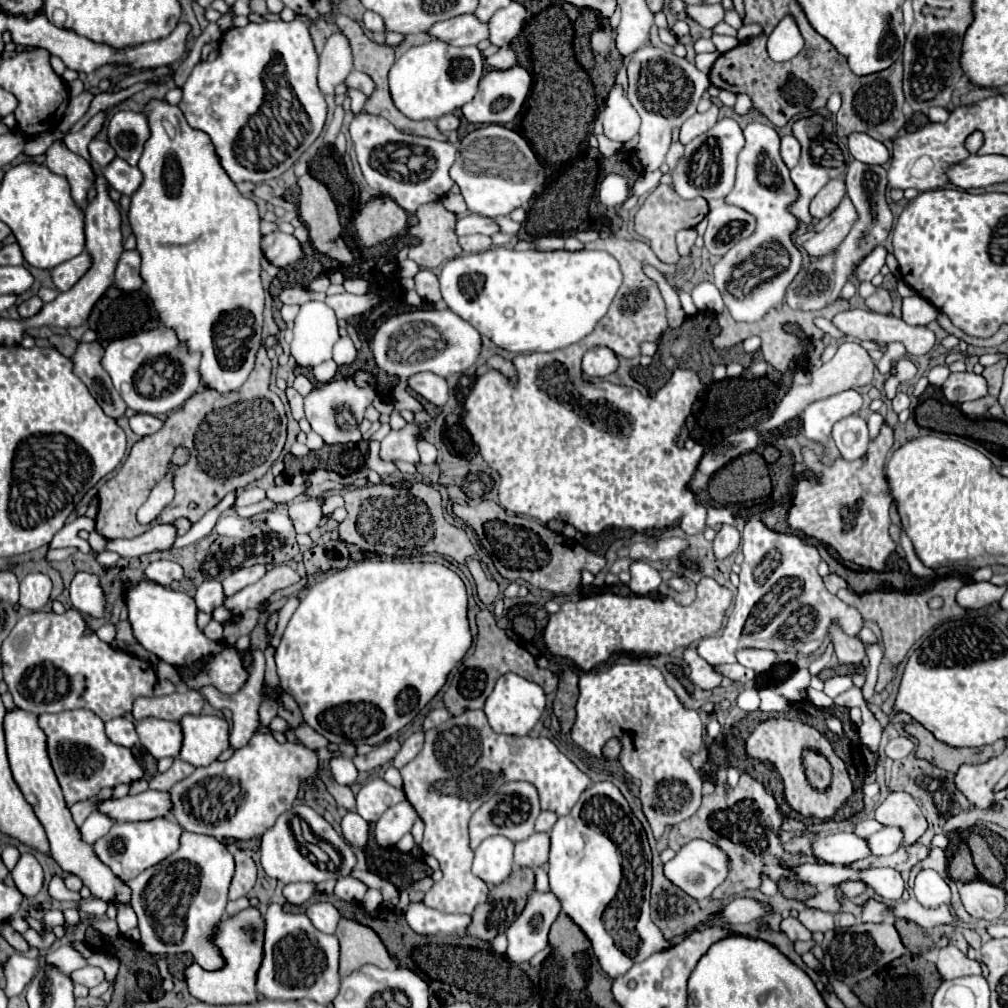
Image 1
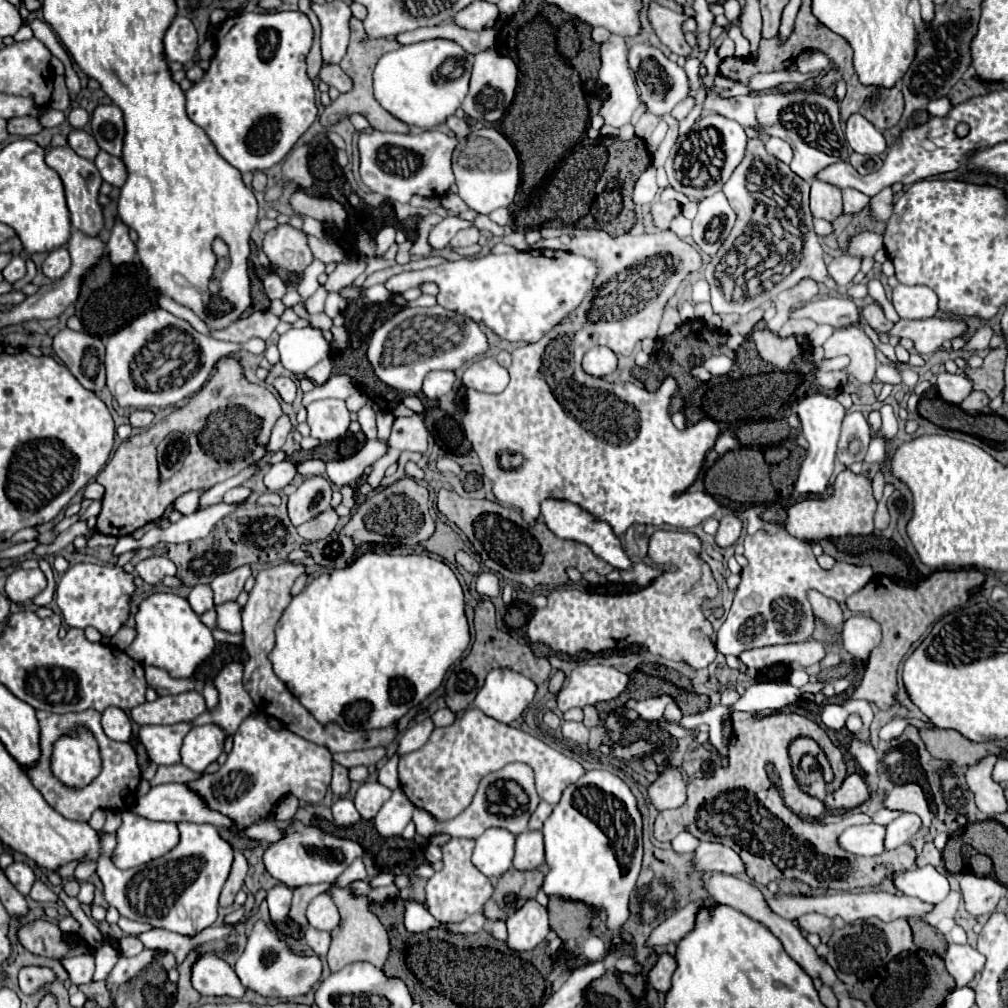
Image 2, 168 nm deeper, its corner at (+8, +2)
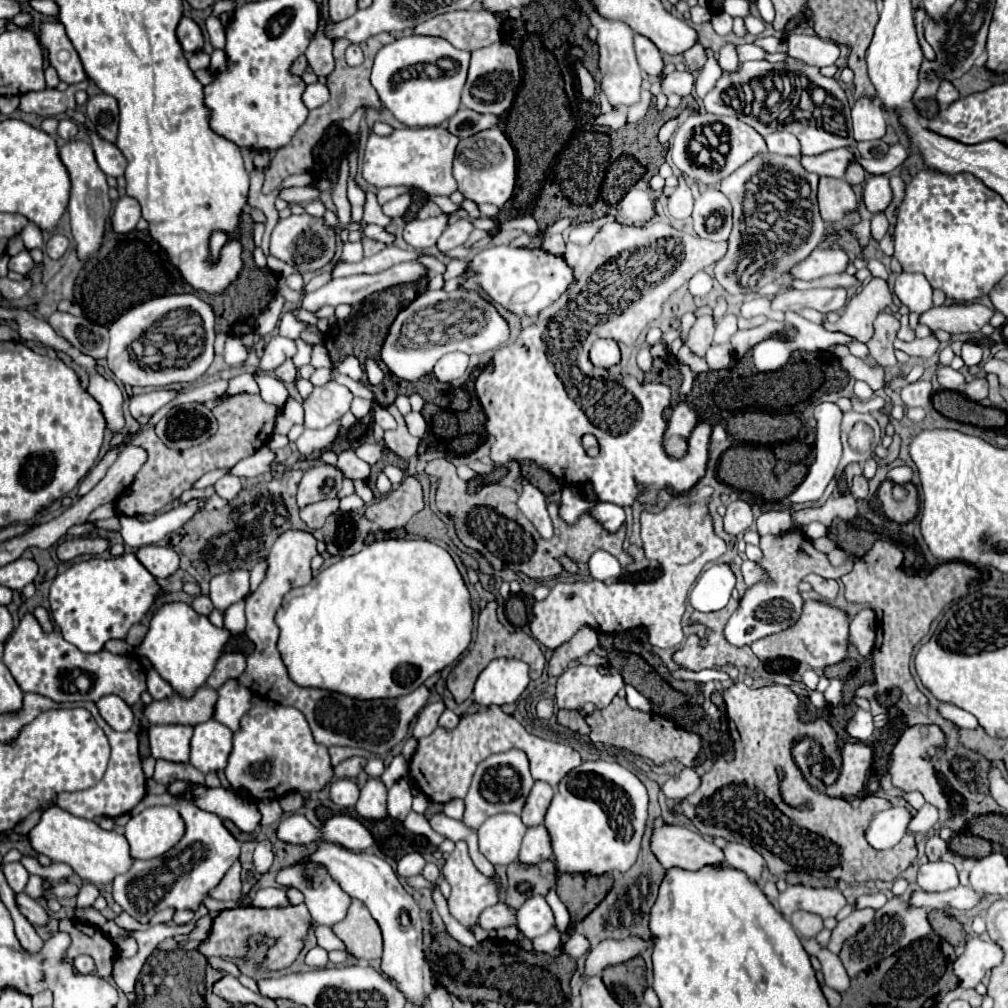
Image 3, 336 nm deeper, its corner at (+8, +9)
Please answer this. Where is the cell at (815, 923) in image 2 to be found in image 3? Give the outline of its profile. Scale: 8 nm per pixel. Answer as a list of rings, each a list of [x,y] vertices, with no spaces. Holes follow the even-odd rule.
[[[795,912],[791,916],[793,928],[803,936],[815,936],[823,928],[823,918],[815,916],[811,912]]]

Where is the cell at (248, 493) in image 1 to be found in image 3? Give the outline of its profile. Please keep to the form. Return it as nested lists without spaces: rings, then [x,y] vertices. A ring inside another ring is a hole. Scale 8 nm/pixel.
[[[223,476],[215,482],[215,492],[221,496],[221,498],[227,498],[227,500],[233,500],[239,492],[241,492],[241,480],[237,476]]]

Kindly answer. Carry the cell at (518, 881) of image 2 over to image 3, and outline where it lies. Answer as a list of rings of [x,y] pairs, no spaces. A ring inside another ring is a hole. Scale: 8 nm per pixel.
[[[545,860],[539,864],[521,864],[513,862],[507,866],[507,888],[505,888],[505,904],[511,910],[517,910],[527,898],[537,894],[545,896],[549,888],[555,886],[555,862]]]

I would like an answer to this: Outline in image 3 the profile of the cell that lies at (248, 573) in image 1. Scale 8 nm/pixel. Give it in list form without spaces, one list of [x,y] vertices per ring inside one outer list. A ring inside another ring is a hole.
[[[233,570],[227,574],[217,574],[211,578],[209,598],[217,610],[225,610],[227,606],[239,602],[249,592],[249,572]]]

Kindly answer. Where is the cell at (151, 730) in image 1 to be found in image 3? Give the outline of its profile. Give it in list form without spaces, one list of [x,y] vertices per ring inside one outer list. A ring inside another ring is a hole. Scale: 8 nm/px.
[[[183,724],[149,726],[151,756],[169,762],[189,762],[191,734],[193,726],[183,726]]]

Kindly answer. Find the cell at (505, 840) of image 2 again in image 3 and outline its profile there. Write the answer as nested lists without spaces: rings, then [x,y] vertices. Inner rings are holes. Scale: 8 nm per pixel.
[[[495,814],[487,818],[479,834],[479,852],[493,864],[493,866],[507,866],[517,860],[521,838],[527,826],[515,814]]]

